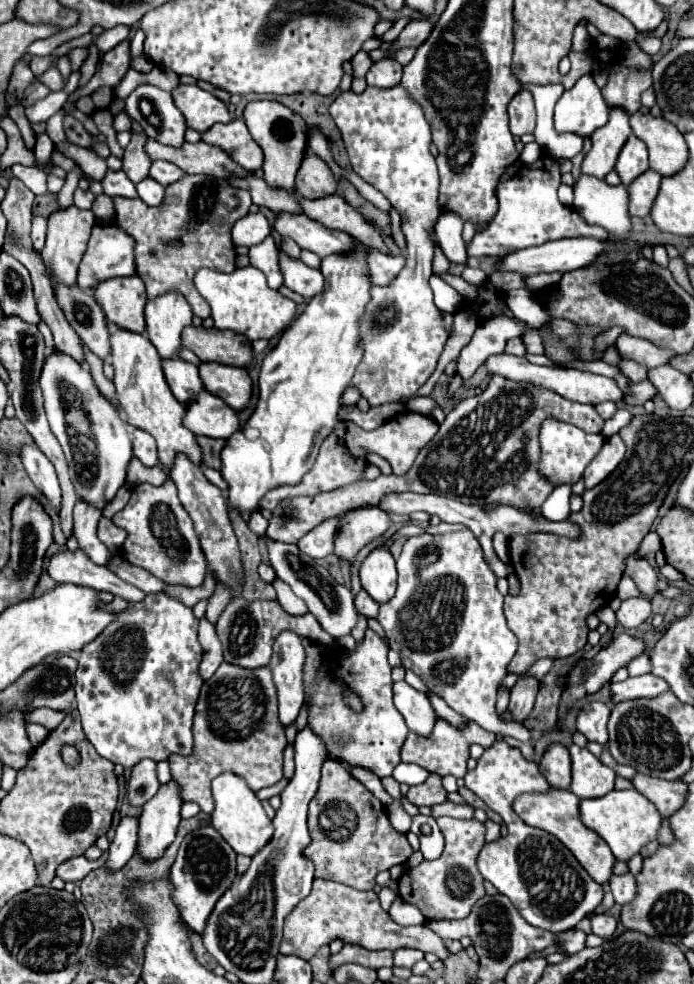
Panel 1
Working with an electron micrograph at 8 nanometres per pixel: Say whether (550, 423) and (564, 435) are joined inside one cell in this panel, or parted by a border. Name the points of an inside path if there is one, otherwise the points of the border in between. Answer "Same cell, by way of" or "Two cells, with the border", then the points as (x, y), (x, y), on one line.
Same cell, by way of (559, 435)

